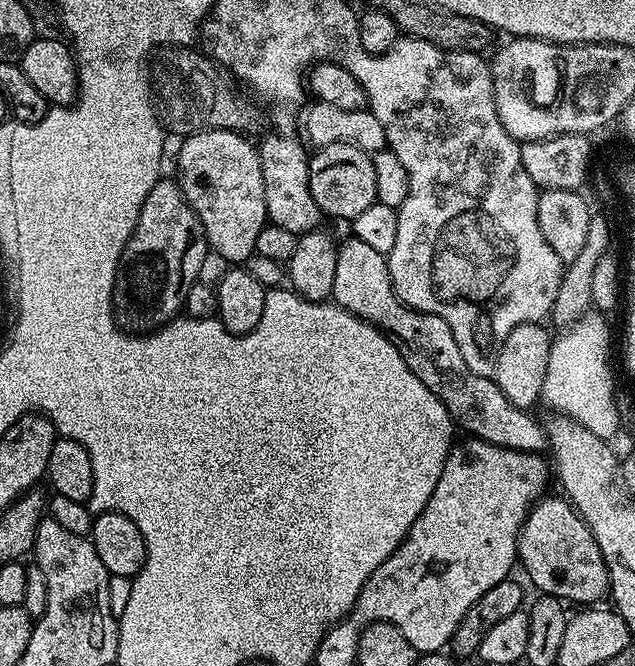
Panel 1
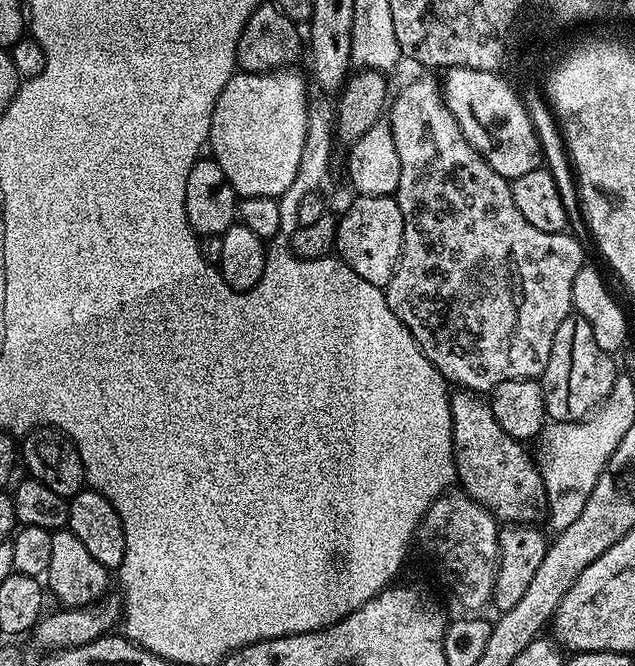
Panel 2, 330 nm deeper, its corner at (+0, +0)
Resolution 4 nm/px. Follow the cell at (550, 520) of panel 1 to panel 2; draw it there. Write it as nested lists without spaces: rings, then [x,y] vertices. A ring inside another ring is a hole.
[[[456,390],[450,396],[452,453],[456,459],[458,484],[472,499],[484,505],[504,524],[530,524],[548,511],[548,495],[537,463],[528,457],[521,441],[510,438],[492,413],[483,395]]]

